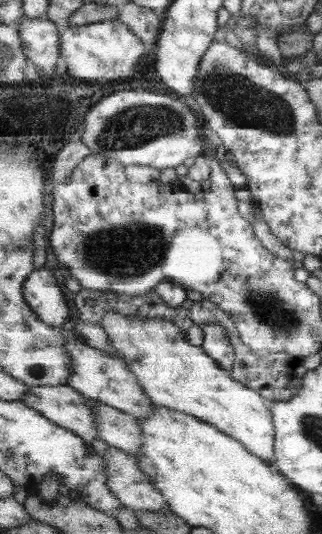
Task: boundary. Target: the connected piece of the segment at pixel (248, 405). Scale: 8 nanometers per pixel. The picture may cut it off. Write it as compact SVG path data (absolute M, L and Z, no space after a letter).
M109 313L101 327L109 335L112 347L126 359L138 375L140 384L158 407L166 407L200 418L231 434L267 462L276 457L277 429L270 401L238 382L232 372L224 370L203 347L189 343L186 331L169 319L126 317Z

